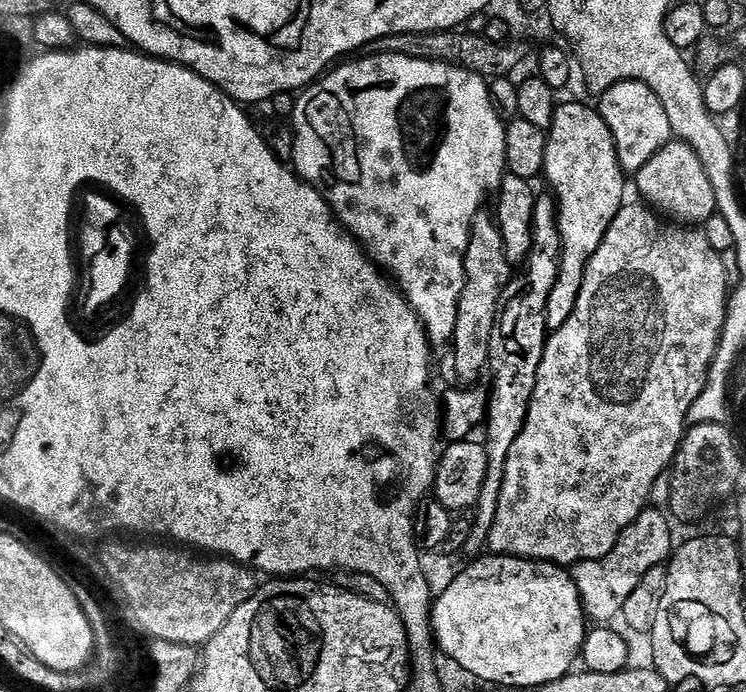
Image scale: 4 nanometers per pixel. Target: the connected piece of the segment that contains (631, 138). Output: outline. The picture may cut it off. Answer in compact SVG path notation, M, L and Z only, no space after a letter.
M624 80L616 83L601 95L598 104L601 116L615 138L619 151L626 152L633 148L641 161L648 160L658 149L671 141L672 131L666 114L665 101L640 80Z

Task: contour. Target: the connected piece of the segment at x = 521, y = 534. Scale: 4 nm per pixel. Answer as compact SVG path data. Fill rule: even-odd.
M631 202L624 204L617 217L614 218L603 242L587 263L584 283L577 294L576 305L569 320L565 322L568 332L572 332L572 328L584 328L584 332L580 332L580 336L558 336L553 331L552 334L556 340L550 335L547 338L552 348L546 344L544 353L548 355L548 362L542 361L541 366L544 372L540 370L537 372L537 384L540 388L534 386L532 398L536 404L530 402L528 417L525 419L521 433L518 434L517 441L514 442L514 446L510 447L509 457L506 458L505 481L498 500L497 517L494 518L494 526L490 530L487 545L493 553L561 566L575 566L584 560L602 559L614 550L620 536L634 523L640 512L649 507L654 484L662 473L672 468L677 459L688 424L687 412L694 406L698 396L704 392L708 374L712 371L712 360L720 344L720 335L724 332L730 299L728 268L724 265L723 258L716 253L715 246L700 233L700 230L692 226L681 226L679 223L669 222L657 215L651 207L640 204L631 204ZM604 320L608 320L608 332L612 332L612 336L604 336ZM588 328L600 328L600 336L588 336ZM564 340L608 340L608 348L616 348L616 352L608 352L608 360L612 360L612 364L608 364L608 372L600 372L600 364L592 364L592 352L588 352L588 348L580 348L580 356L576 356L576 348L564 348ZM556 348L560 348L564 356L572 356L572 360L564 360L564 356L560 356ZM576 360L584 360L584 364L580 364L580 368L584 368L584 376L580 376L580 380L556 380L556 376L552 376L552 372L564 372L566 364L576 365Z

